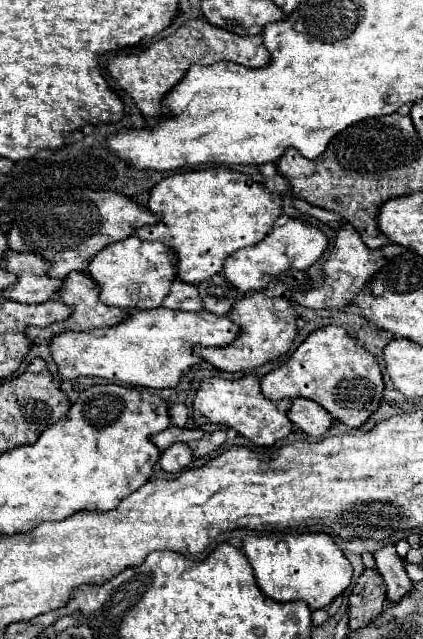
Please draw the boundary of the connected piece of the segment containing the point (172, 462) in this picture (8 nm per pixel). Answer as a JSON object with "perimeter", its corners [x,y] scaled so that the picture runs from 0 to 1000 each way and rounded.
{"perimeter":[[[409,695],[390,707],[381,707],[376,729],[390,739],[428,739],[456,723],[456,710],[442,695]]]}

